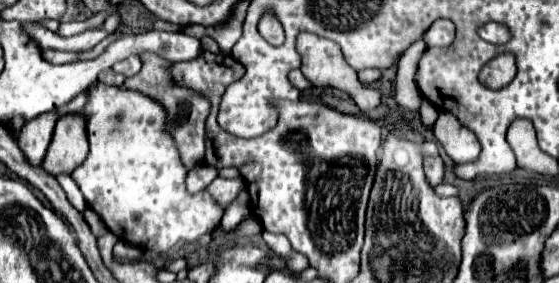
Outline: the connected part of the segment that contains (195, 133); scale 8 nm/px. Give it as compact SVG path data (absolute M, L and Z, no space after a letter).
M141 54L141 60L143 60L143 70L131 78L125 78L123 88L141 92L165 108L165 112L167 112L165 132L175 140L179 156L181 156L181 160L185 160L185 148L187 146L205 146L205 120L209 116L209 102L193 90L173 86L173 80L169 76L169 62L163 60L161 56Z

